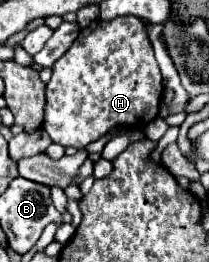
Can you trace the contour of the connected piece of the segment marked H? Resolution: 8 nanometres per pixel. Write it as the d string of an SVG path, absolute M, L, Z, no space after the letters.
M126 16L114 18L110 22L98 18L88 28L80 30L68 52L52 66L52 78L46 84L46 110L42 128L48 132L52 142L64 148L74 146L80 150L86 144L106 136L112 128L144 128L150 124L158 116L162 90L164 86L160 68L140 18Z

